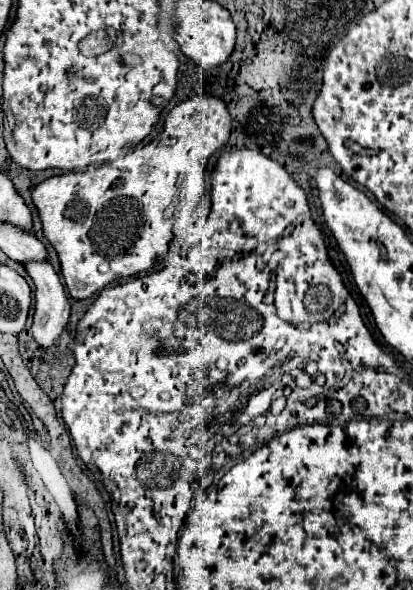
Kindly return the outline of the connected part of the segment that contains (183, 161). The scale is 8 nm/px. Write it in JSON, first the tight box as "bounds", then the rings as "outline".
{"bounds":[30,95,232,299],"outline":[[[196,95],[178,103],[166,115],[160,135],[148,145],[136,147],[132,153],[126,153],[120,159],[108,163],[100,163],[98,167],[86,167],[84,173],[70,171],[48,177],[30,191],[32,203],[38,209],[42,221],[44,237],[58,253],[62,277],[66,281],[68,293],[74,299],[88,299],[96,291],[148,271],[164,259],[172,239],[172,219],[166,211],[176,199],[180,175],[194,167],[206,165],[208,157],[228,141],[230,129],[232,125],[226,103],[216,95]]]}

